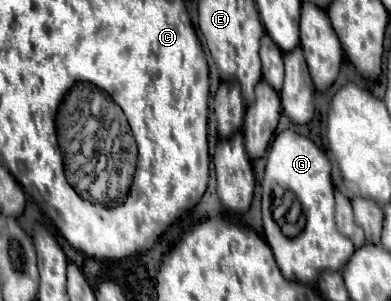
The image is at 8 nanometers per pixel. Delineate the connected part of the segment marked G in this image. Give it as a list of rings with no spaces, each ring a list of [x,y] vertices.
[[[294,130],[280,132],[268,152],[262,180],[262,222],[266,242],[272,246],[276,264],[288,280],[312,284],[318,280],[322,270],[342,270],[348,258],[354,254],[352,240],[340,234],[334,222],[334,186],[330,180],[330,162],[310,138]]]

